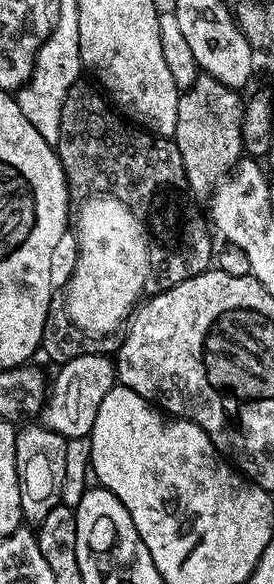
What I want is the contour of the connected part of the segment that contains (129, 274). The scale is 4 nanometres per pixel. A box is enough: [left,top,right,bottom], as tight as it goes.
[65,196,146,334]

